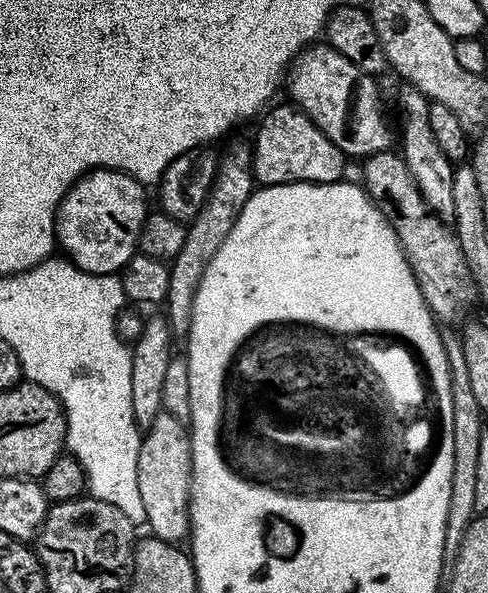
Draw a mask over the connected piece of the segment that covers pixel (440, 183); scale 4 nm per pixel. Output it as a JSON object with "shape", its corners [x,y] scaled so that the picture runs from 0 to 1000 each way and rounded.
{"shape":[[[828,142],[824,148],[826,152],[818,157],[818,191],[826,196],[826,251],[822,250],[826,273],[838,282],[838,295],[846,295],[846,309],[855,309],[875,347],[906,373],[930,374],[928,295],[934,280],[904,255],[895,234],[887,229],[887,219],[879,209],[883,170],[863,153],[855,153],[855,147]]]}

